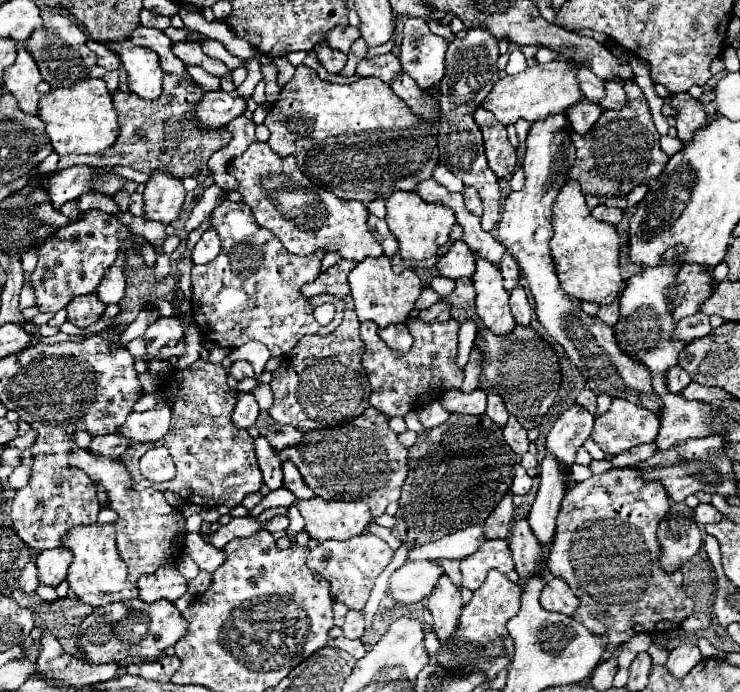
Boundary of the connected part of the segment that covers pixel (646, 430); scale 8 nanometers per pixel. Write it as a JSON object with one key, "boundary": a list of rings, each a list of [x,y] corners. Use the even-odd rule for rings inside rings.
{"boundary":[[[614,398],[610,410],[596,416],[592,440],[604,452],[620,454],[638,444],[652,442],[658,434],[658,424],[656,412],[626,398]]]}

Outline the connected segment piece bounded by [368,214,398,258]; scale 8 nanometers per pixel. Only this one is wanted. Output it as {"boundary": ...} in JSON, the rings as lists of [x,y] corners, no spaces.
{"boundary":[[[372,214],[368,216],[368,224],[370,224],[370,230],[374,232],[376,240],[382,244],[384,254],[386,254],[388,258],[392,258],[392,256],[398,252],[398,240],[396,240],[396,236],[390,232],[388,224],[386,224],[384,220],[372,216]]]}

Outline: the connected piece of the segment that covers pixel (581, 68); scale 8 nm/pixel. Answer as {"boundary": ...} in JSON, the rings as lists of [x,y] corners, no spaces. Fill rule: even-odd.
{"boundary":[[[576,64],[578,66],[578,80],[580,80],[580,88],[582,88],[582,94],[594,102],[594,104],[600,104],[600,100],[606,96],[606,88],[604,88],[604,80],[598,78],[586,64]]]}

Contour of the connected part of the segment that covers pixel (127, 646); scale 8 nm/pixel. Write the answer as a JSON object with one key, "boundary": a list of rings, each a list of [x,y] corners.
{"boundary":[[[126,600],[96,608],[90,616],[86,616],[80,626],[78,644],[92,664],[122,662],[126,658],[156,660],[160,652],[174,646],[186,634],[186,628],[186,618],[182,618],[182,612],[176,604],[170,604],[170,600],[158,600],[152,604],[142,600]]]}

